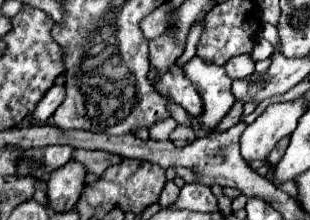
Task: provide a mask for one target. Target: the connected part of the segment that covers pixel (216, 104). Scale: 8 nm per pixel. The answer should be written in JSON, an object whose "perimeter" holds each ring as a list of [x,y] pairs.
{"perimeter":[[[194,56],[186,64],[182,64],[182,72],[188,76],[188,80],[198,90],[204,110],[202,116],[198,116],[198,126],[202,130],[216,132],[222,118],[228,114],[228,110],[234,106],[234,96],[230,92],[230,78],[226,76],[224,68],[218,64],[206,64],[206,60],[198,60]]]}

